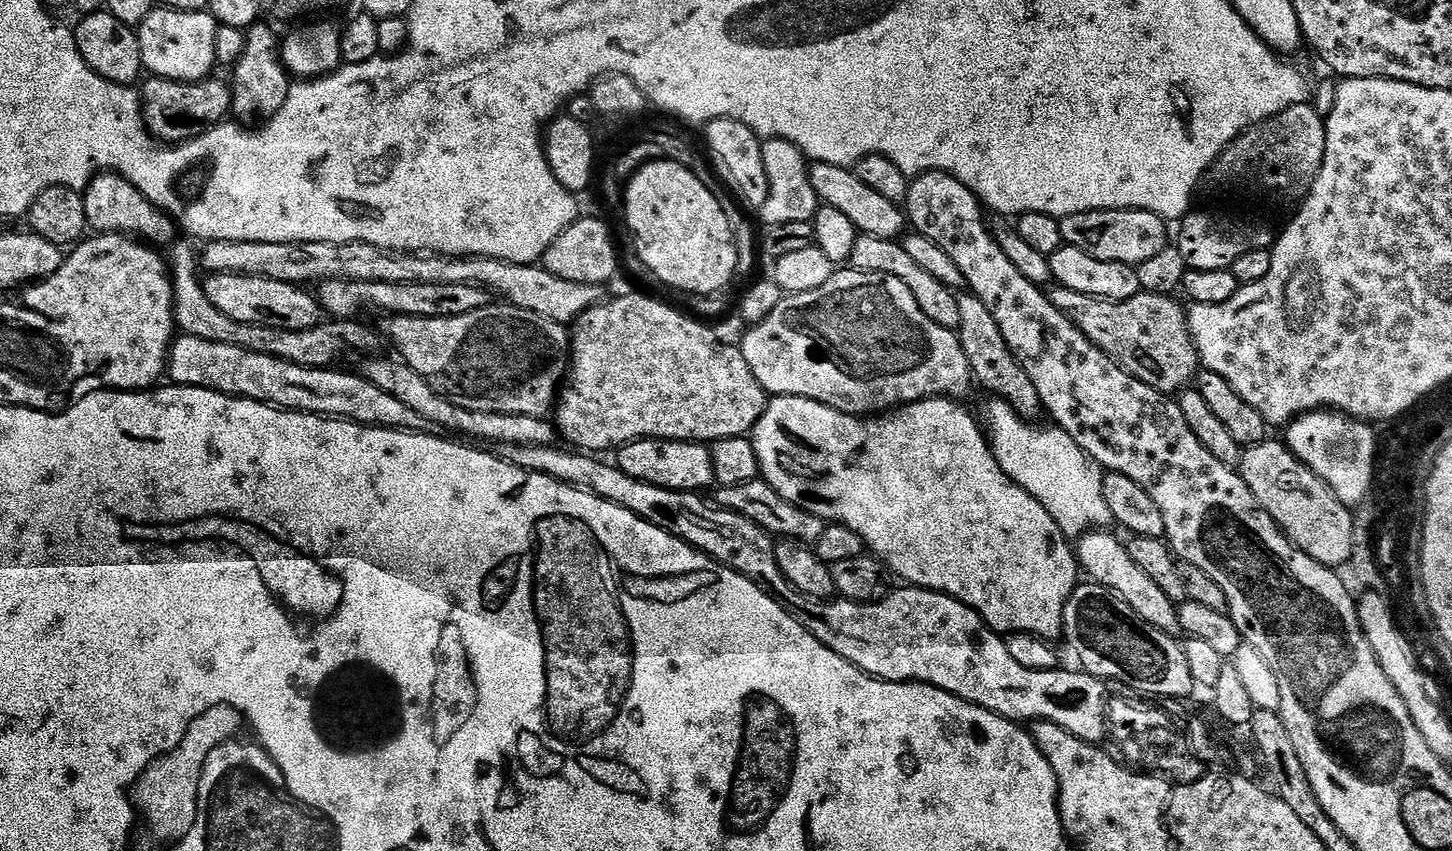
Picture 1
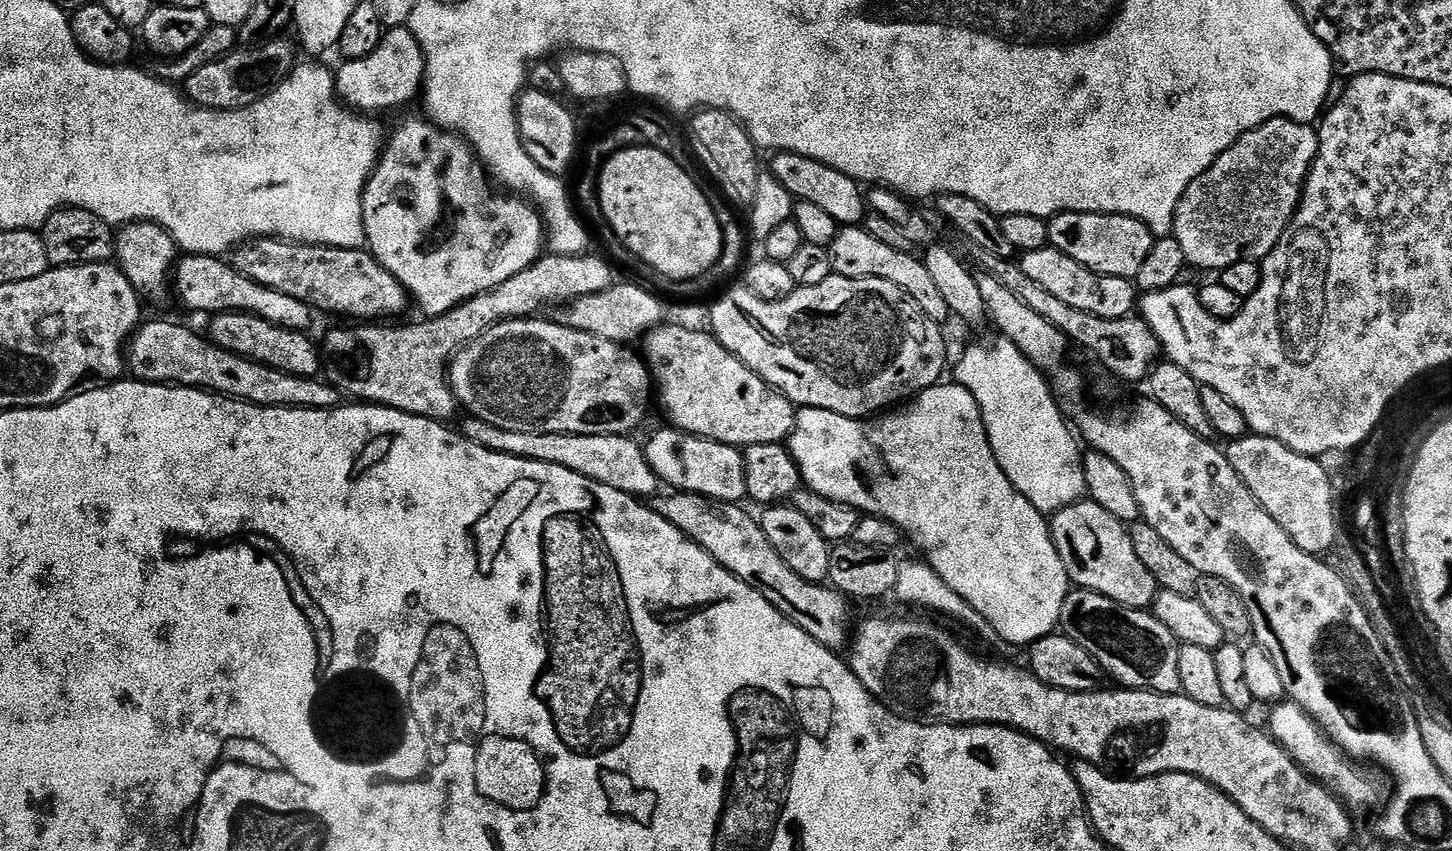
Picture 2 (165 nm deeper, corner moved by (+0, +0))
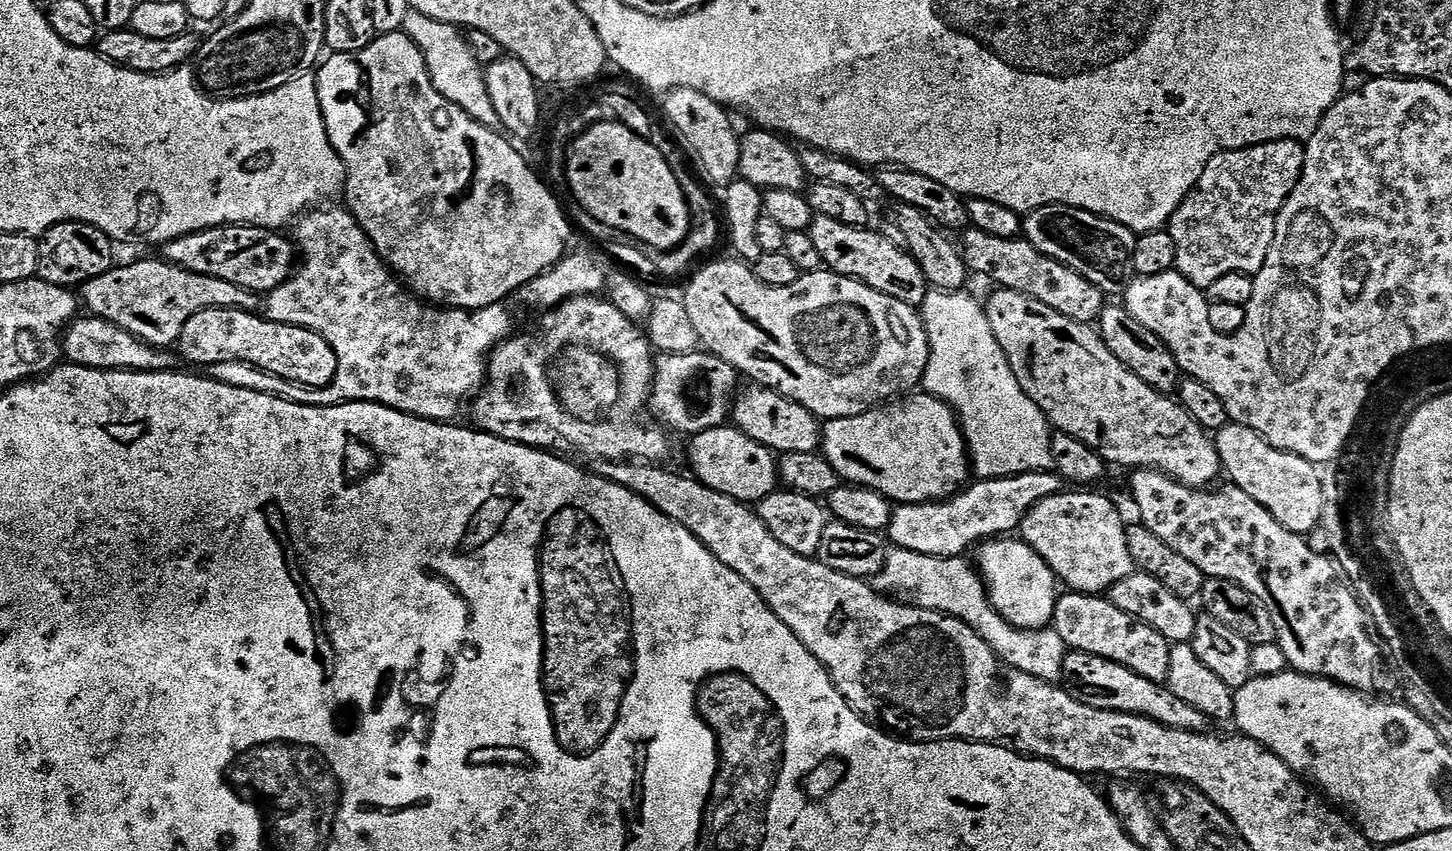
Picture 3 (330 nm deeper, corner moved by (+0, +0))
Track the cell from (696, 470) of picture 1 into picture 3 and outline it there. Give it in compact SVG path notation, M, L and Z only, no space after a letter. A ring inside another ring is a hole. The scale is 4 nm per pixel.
M735 426L711 428L695 433L688 456L692 459L691 475L710 490L718 490L749 506L755 505L778 488L778 460L772 449L762 446Z

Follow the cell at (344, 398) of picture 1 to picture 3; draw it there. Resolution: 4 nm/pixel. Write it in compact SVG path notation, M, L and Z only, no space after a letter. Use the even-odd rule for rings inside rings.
M91 314L81 315L68 325L62 337L62 352L67 363L83 368L107 368L121 372L167 372L175 369L178 363L175 351L156 348L122 326Z

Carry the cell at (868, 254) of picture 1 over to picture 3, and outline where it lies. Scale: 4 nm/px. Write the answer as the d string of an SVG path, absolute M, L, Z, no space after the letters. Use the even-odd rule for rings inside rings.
M816 216L810 229L810 235L820 252L823 263L840 276L862 282L890 298L898 298L913 306L923 305L930 291L926 274L918 266L911 252L894 246L887 235L876 233L876 230L842 226L834 218Z

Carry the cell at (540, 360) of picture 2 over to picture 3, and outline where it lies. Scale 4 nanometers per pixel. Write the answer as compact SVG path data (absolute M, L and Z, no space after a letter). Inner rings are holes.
M707 350L688 352L685 356L664 354L658 360L656 383L651 395L650 404L653 409L656 407L656 412L660 415L658 417L659 423L668 430L677 428L680 432L695 434L705 432L711 428L723 428L729 423L734 401L738 396L736 380L738 381L736 368L730 366L730 362L722 362L722 358L712 355Z

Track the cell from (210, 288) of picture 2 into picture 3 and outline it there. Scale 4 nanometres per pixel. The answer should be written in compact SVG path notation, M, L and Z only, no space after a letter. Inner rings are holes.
M163 258L140 260L125 268L113 267L112 271L87 281L83 288L82 300L91 315L122 326L156 348L167 349L171 349L179 341L183 327L199 311L207 308L252 310L256 308L257 300L245 288L234 286L234 282L196 274L177 264L169 264Z

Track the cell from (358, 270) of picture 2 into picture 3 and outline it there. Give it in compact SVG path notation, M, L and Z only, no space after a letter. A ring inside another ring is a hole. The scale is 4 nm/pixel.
M251 226L207 228L168 241L163 245L162 256L169 264L177 264L196 274L234 282L234 286L253 294L267 294L291 279L298 264L297 245L284 234L280 230Z

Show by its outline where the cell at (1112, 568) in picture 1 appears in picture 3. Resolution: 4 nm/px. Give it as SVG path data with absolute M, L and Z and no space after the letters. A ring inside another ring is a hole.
M1065 490L1038 502L1020 523L1018 532L1024 543L1052 567L1057 581L1065 580L1073 592L1107 593L1134 571L1126 520L1096 490Z

